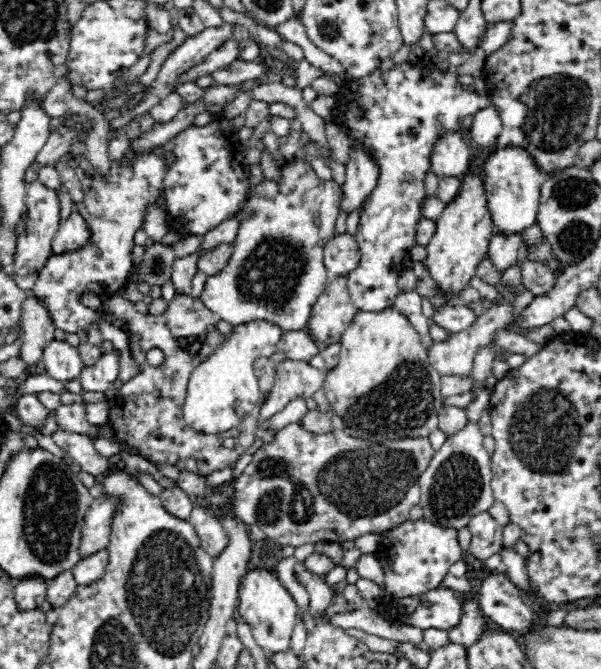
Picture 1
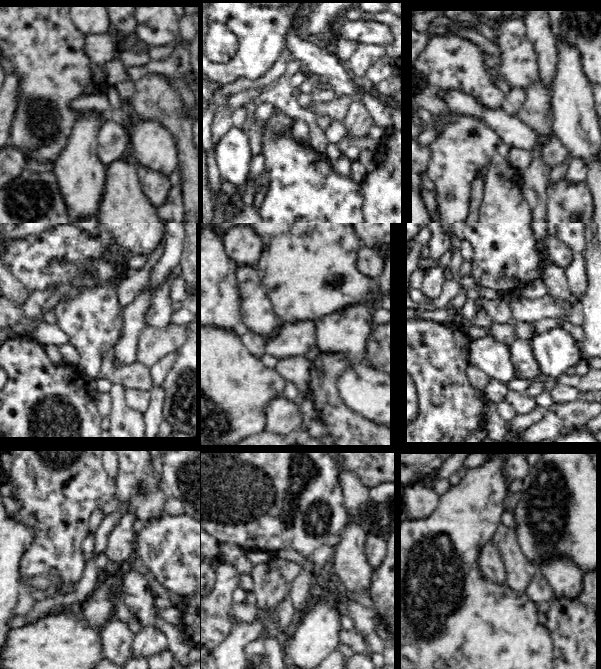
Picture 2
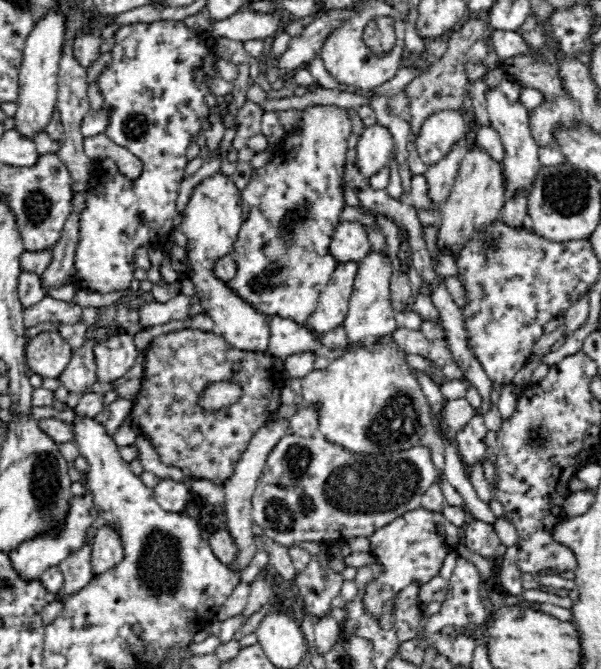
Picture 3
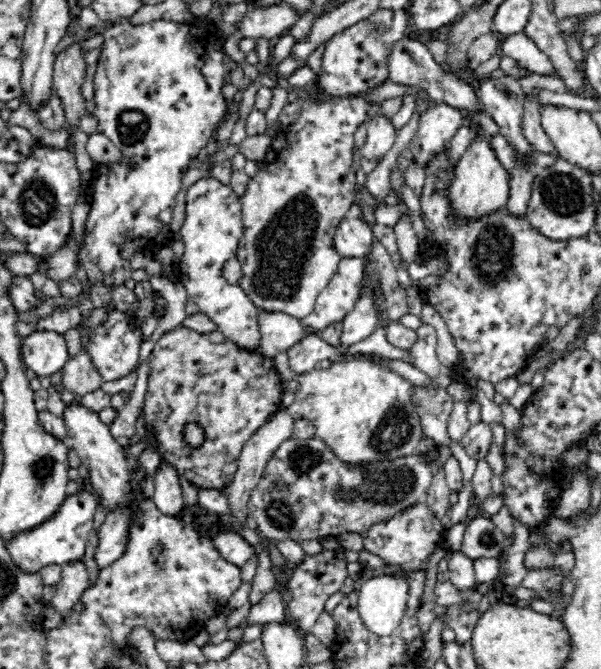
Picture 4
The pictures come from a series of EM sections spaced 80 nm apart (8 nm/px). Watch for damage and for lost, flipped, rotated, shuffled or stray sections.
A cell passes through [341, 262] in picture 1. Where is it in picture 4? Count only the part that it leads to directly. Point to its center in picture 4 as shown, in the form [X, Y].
[354, 239]

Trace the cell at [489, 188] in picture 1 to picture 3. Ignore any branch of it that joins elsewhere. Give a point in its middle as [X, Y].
[511, 117]

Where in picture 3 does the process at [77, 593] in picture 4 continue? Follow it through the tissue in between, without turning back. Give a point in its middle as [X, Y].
[77, 572]

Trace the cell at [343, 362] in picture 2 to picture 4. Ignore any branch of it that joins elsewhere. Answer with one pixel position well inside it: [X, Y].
[206, 379]

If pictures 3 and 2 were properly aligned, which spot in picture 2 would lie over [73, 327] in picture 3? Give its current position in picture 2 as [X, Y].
[533, 323]

